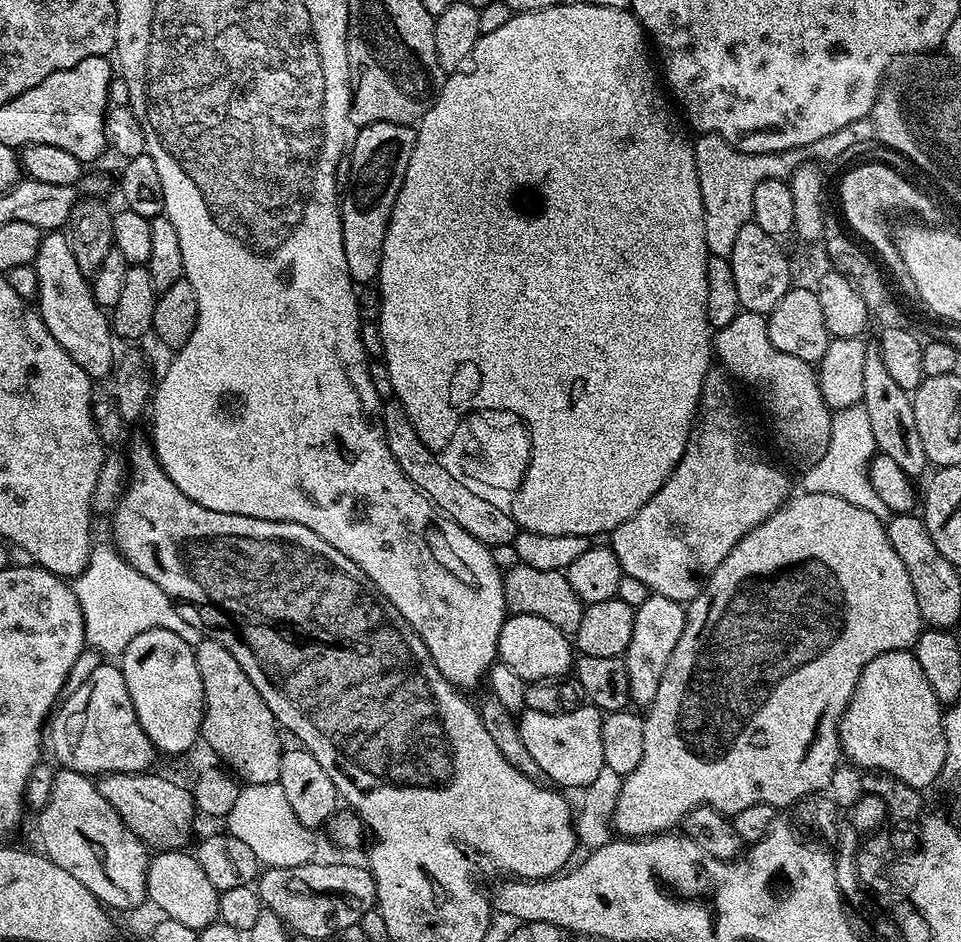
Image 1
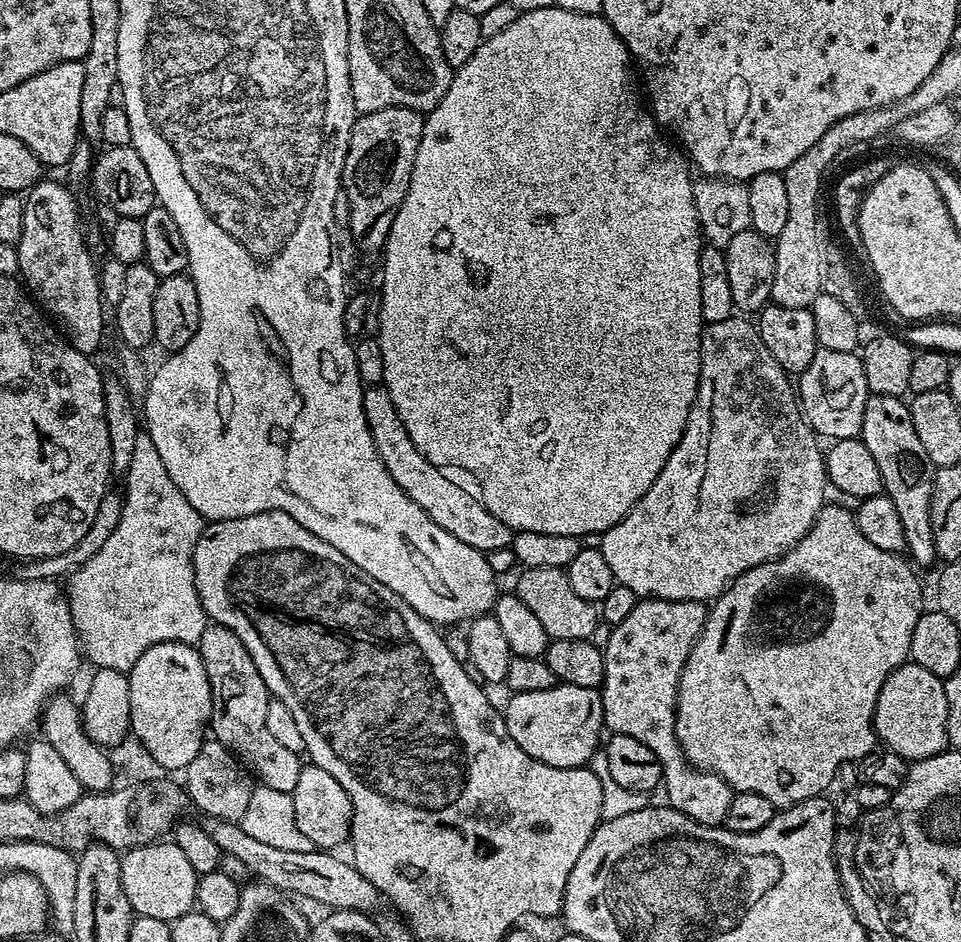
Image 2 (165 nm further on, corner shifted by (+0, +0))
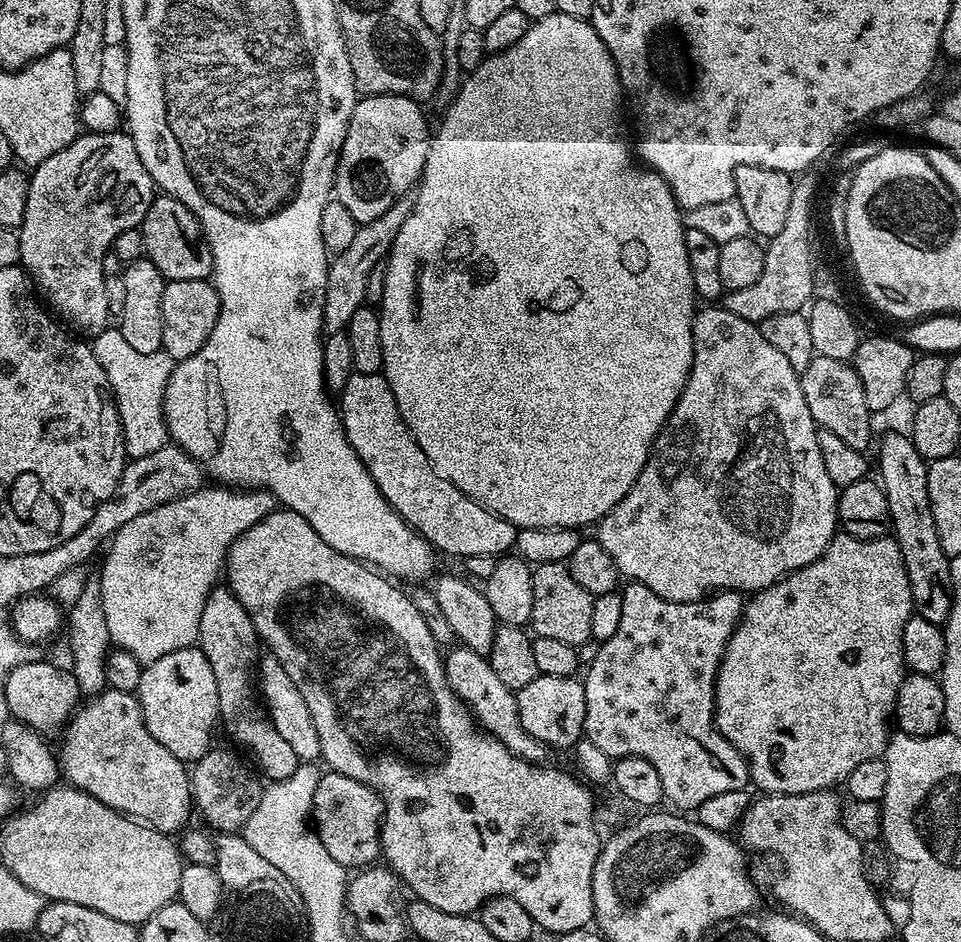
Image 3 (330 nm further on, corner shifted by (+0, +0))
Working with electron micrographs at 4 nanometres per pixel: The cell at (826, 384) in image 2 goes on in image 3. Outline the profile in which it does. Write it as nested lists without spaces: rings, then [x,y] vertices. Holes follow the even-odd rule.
[[[815,355],[810,366],[800,373],[800,385],[802,394],[806,394],[806,406],[810,406],[810,414],[817,426],[830,434],[838,434],[838,438],[842,438],[846,446],[854,446],[854,450],[869,451],[874,416],[868,411],[862,382],[849,361]]]

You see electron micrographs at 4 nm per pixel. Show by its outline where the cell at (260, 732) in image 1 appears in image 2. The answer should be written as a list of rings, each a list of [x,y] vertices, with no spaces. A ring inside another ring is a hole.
[[[209,623],[202,630],[198,645],[202,666],[206,666],[206,678],[212,691],[212,719],[210,732],[222,747],[227,748],[263,787],[270,790],[282,790],[291,794],[298,786],[298,774],[302,767],[301,757],[286,750],[270,734],[266,726],[266,706],[270,699],[266,682],[254,666],[254,658],[246,654],[242,638],[226,626]]]

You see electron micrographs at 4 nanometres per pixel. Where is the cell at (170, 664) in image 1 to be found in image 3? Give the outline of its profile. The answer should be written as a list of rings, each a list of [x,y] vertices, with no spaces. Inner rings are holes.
[[[199,647],[174,650],[174,654],[166,654],[158,658],[158,662],[147,665],[141,671],[140,684],[135,695],[142,706],[142,714],[150,734],[174,754],[174,758],[185,762],[201,760],[209,748],[213,747],[212,731],[218,728],[220,707],[218,706],[218,682],[214,682],[214,670],[210,670],[210,662],[206,662],[206,654],[200,652]]]

